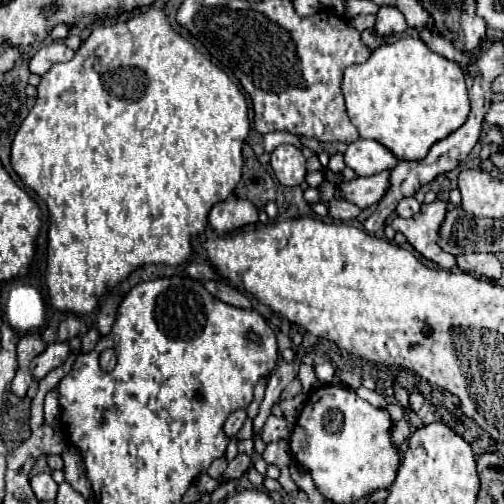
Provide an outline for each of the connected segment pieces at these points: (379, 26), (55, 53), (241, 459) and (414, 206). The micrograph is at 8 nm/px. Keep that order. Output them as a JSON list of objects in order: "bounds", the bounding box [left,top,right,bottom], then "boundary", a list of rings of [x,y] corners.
[{"bounds":[374,7,408,39],"boundary":[[[382,7],[382,9],[376,13],[374,29],[376,29],[376,33],[378,33],[380,37],[390,39],[390,37],[402,35],[402,33],[408,29],[408,25],[406,25],[404,15],[402,15],[396,7]]]},{"bounds":[30,41,74,75],"boundary":[[[56,41],[52,45],[46,45],[42,47],[32,59],[30,59],[30,71],[36,73],[36,75],[44,75],[52,65],[56,63],[64,63],[64,61],[70,61],[74,57],[74,51],[68,49],[64,43]]]},{"bounds":[218,453,250,483],"boundary":[[[238,453],[238,455],[228,463],[226,471],[218,477],[218,483],[224,481],[224,479],[238,479],[238,477],[242,477],[248,467],[250,467],[250,455]]]},{"bounds":[396,197,420,217],"boundary":[[[404,197],[396,207],[396,213],[400,217],[412,217],[416,211],[420,211],[420,203],[414,197]]]}]

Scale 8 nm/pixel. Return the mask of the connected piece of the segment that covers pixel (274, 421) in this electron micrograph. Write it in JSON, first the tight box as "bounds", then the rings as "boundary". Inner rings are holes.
{"bounds":[262,415,290,443],"boundary":[[[270,415],[268,421],[266,421],[266,425],[264,425],[264,431],[262,431],[262,441],[264,443],[272,443],[272,441],[288,439],[288,437],[290,437],[290,431],[288,431],[286,419]]]}

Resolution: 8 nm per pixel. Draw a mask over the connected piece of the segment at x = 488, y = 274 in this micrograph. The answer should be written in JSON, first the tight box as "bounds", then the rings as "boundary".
{"bounds":[456,253,502,281],"boundary":[[[490,253],[458,255],[456,263],[458,263],[458,269],[462,269],[466,273],[472,273],[476,277],[486,277],[490,281],[500,279],[500,273],[502,273],[500,261],[496,259],[496,255],[490,255]]]}

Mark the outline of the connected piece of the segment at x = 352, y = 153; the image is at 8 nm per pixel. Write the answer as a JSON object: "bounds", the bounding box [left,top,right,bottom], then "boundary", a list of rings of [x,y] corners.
{"bounds":[344,139,396,177],"boundary":[[[358,139],[348,145],[344,153],[344,161],[348,167],[356,171],[358,177],[370,177],[380,171],[390,171],[396,167],[396,155],[372,139]]]}

